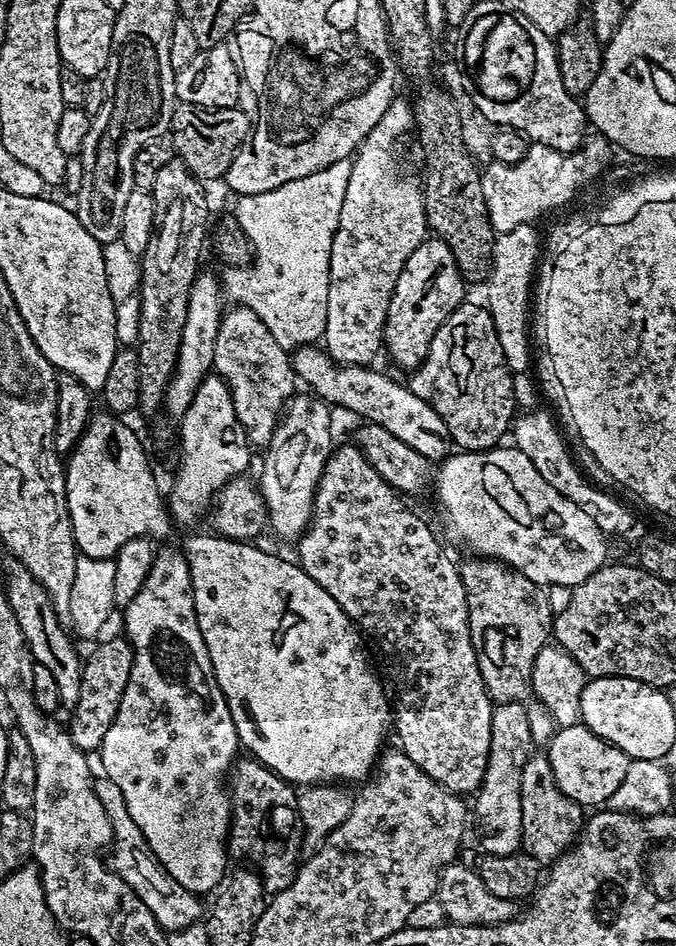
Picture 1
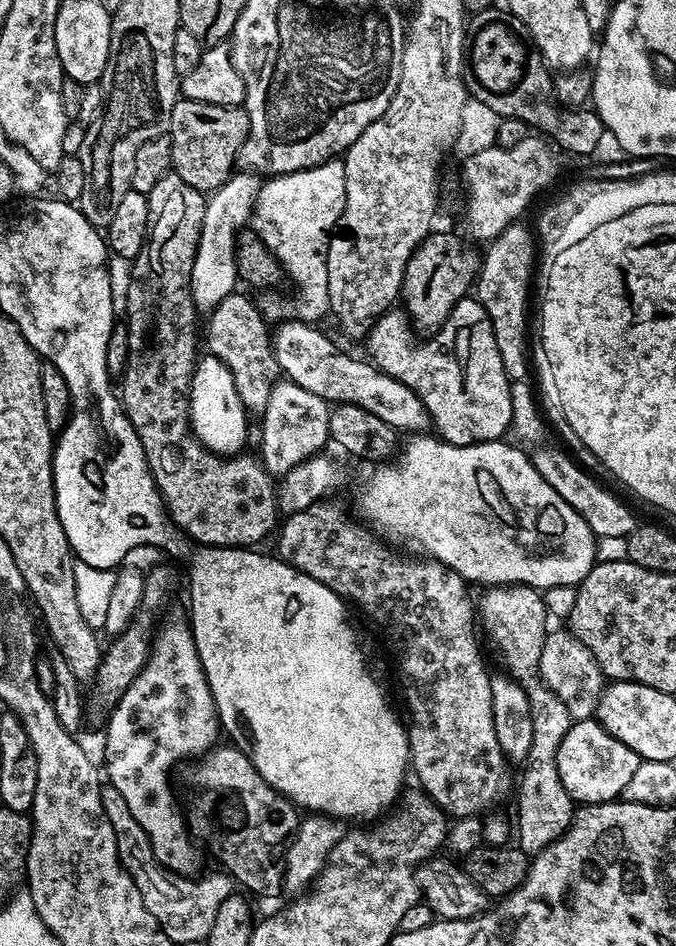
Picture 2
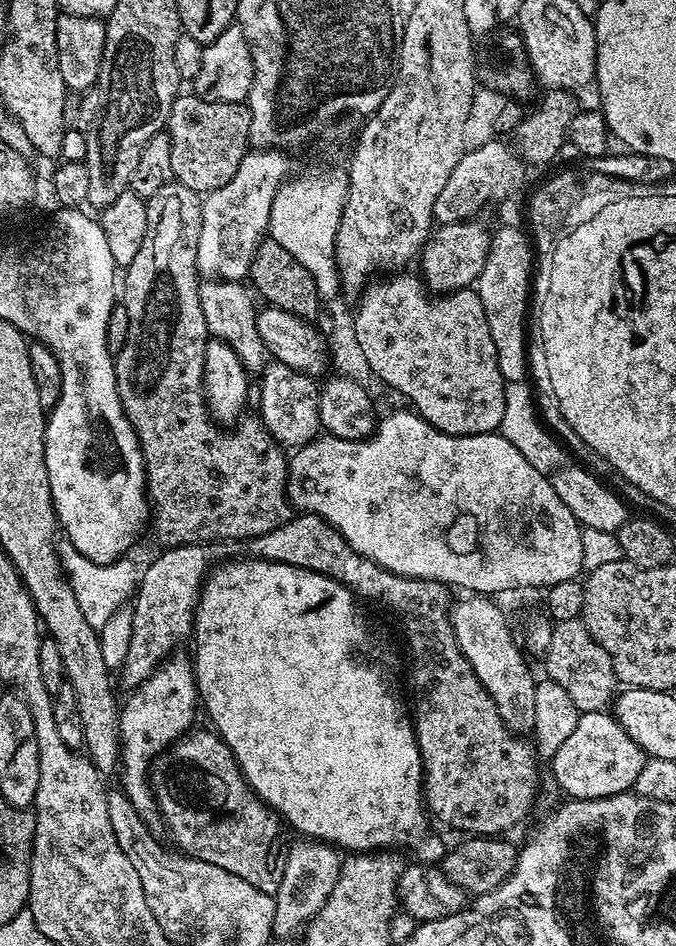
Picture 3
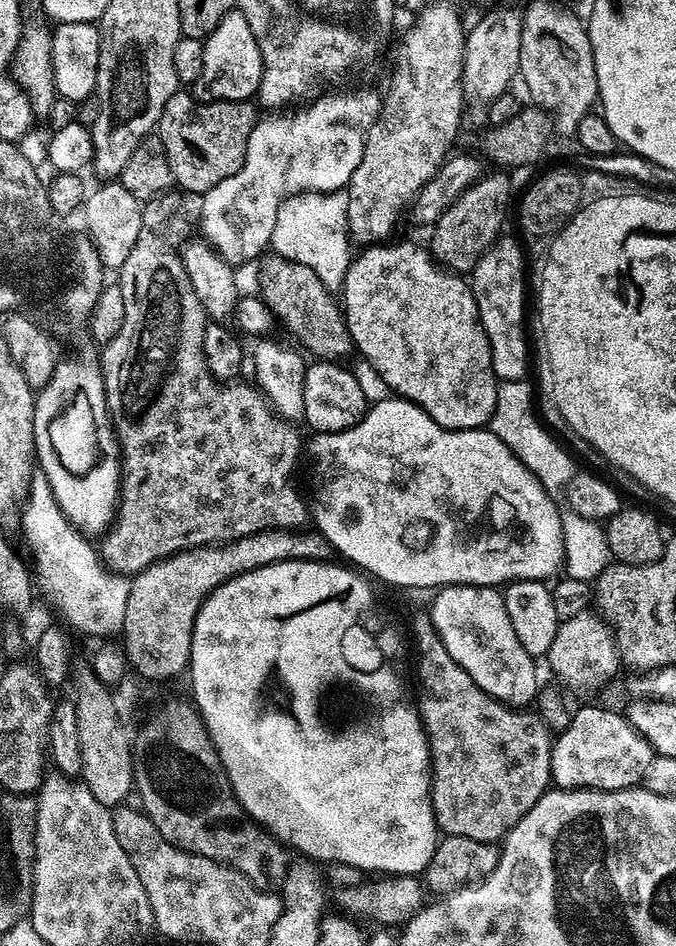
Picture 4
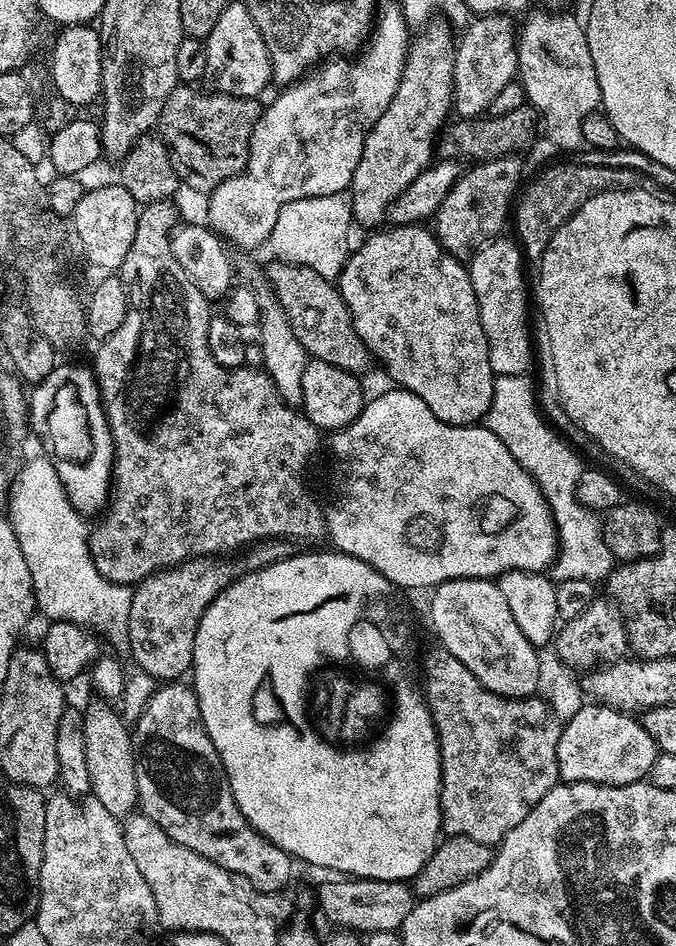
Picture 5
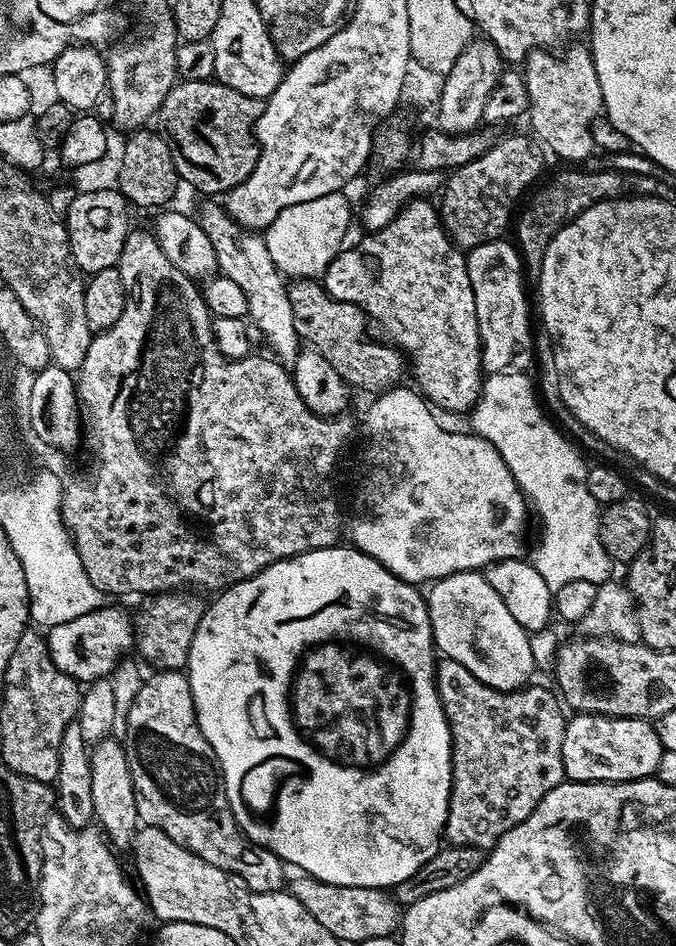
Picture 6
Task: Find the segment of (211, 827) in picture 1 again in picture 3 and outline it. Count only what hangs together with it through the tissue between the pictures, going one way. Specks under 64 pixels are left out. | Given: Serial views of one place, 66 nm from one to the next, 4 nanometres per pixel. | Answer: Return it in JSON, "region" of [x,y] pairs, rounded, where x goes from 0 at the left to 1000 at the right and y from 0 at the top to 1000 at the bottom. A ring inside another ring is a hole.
{"region":[[[268,691],[247,693],[203,727],[188,733],[189,741],[182,741],[178,749],[178,805],[175,809],[176,832],[192,844],[192,852],[204,856],[210,869],[226,877],[238,874],[237,856],[231,853],[231,840],[225,837],[222,809],[238,795],[254,790],[256,785],[286,768],[293,753],[293,733],[290,729],[290,711],[283,697]]]}

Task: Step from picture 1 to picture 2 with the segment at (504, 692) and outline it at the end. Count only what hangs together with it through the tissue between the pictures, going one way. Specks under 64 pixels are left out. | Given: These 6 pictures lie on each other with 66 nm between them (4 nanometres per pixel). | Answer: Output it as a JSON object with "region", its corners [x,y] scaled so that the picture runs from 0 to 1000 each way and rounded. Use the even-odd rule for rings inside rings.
{"region":[[[743,617],[714,623],[716,631],[707,634],[707,660],[716,663],[725,680],[734,684],[740,698],[746,701],[744,709],[778,729],[787,746],[787,757],[794,763],[822,761],[831,757],[827,738],[805,725],[799,717],[799,697],[805,675],[814,667],[814,652],[805,631],[794,623],[775,617]]]}

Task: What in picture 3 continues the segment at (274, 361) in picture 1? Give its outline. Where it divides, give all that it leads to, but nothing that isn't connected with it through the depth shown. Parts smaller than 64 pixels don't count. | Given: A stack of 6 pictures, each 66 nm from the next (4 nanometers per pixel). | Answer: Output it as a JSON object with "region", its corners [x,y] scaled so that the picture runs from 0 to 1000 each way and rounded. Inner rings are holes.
{"region":[[[297,295],[299,332],[305,336],[309,356],[334,362],[334,366],[340,366],[349,371],[358,387],[368,395],[383,395],[391,392],[399,377],[382,353],[380,318],[376,316],[374,310],[365,303],[361,305],[361,302],[359,299],[348,296]]]}

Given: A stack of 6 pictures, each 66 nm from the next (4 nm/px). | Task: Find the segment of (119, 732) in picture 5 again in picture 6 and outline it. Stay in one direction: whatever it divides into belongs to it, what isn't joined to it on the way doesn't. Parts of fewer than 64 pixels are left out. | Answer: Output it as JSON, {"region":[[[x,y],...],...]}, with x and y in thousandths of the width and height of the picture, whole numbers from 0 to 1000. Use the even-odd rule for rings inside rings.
{"region":[[[176,781],[146,782],[135,792],[133,822],[139,842],[139,867],[160,885],[167,897],[194,897],[195,888],[209,870],[198,844],[198,827],[192,822],[192,805],[186,805],[186,793]]]}

